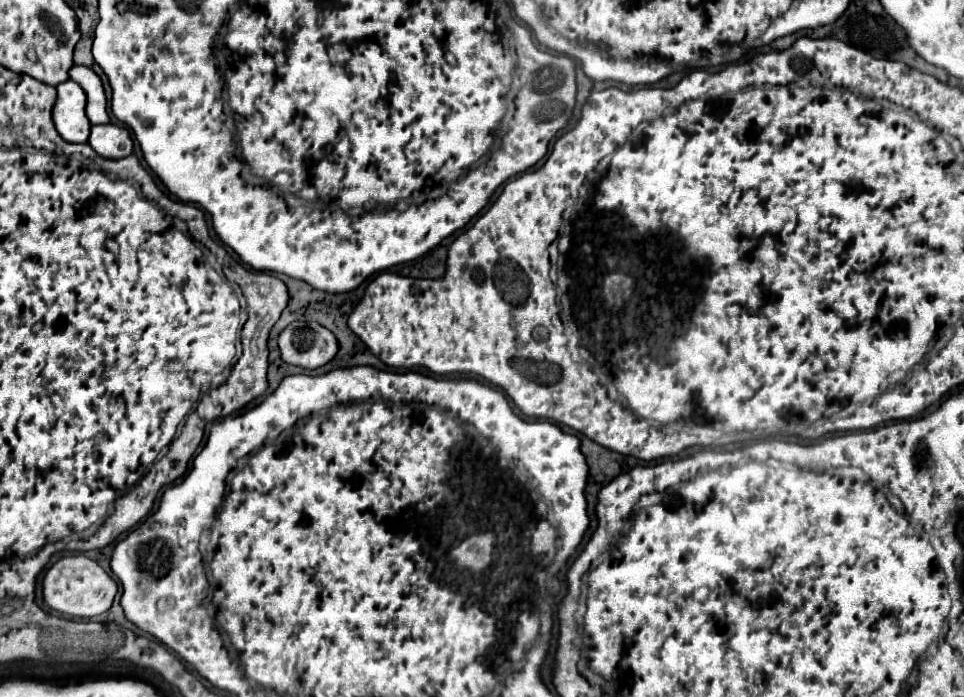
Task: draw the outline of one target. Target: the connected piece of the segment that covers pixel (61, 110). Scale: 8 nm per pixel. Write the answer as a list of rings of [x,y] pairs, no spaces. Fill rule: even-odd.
[[[72,80],[58,84],[56,90],[58,90],[58,96],[52,110],[52,120],[58,134],[66,142],[78,142],[78,144],[88,142],[92,124],[88,122],[84,112],[84,106],[86,106],[84,90]]]

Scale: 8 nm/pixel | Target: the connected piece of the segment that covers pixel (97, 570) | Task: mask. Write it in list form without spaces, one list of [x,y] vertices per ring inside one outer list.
[[[70,554],[60,558],[44,576],[44,602],[56,612],[76,618],[92,618],[110,610],[116,592],[116,582],[98,566],[98,562],[84,554]]]

